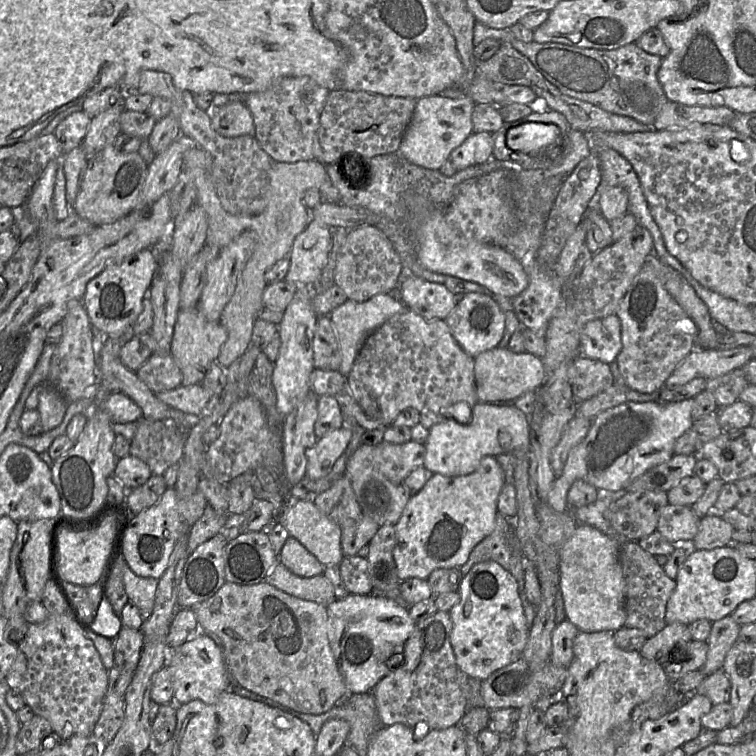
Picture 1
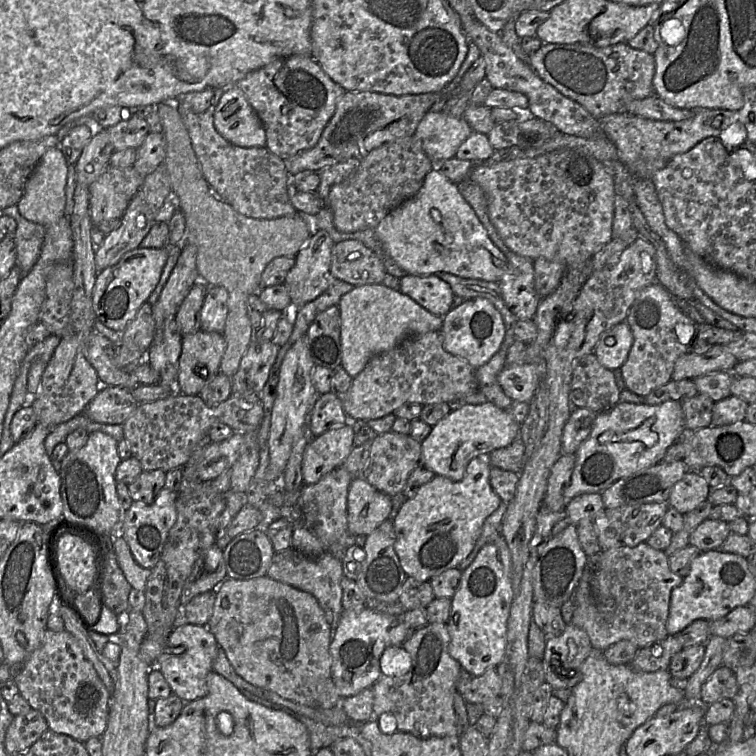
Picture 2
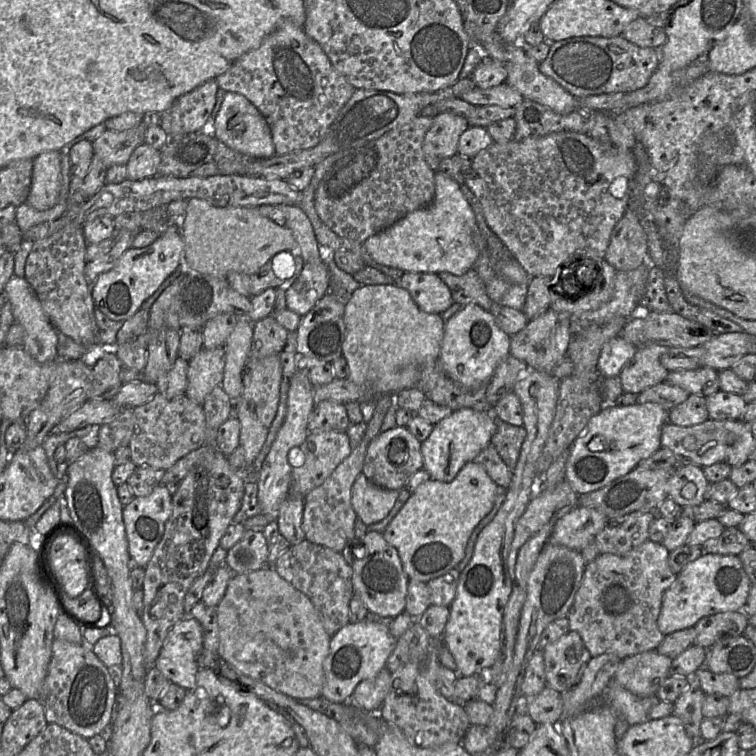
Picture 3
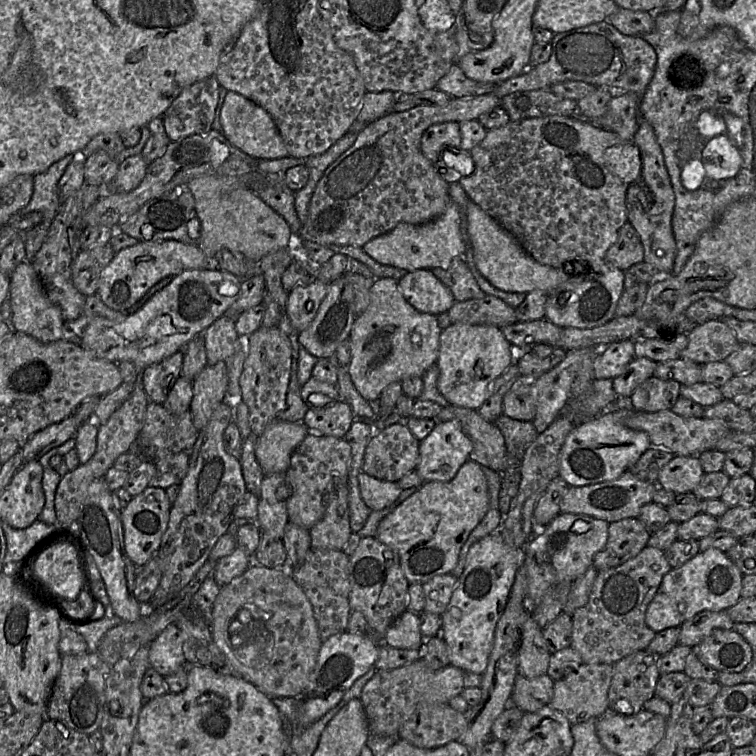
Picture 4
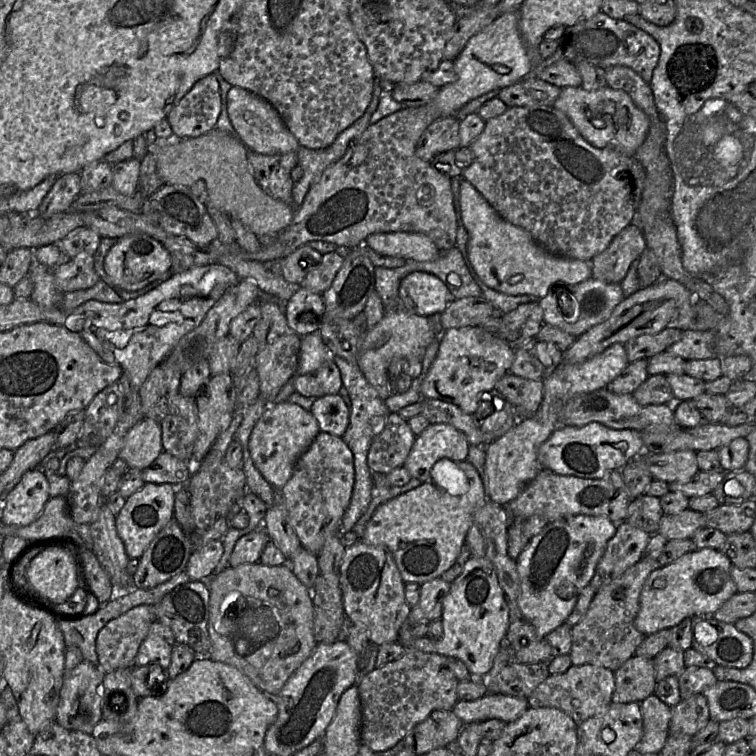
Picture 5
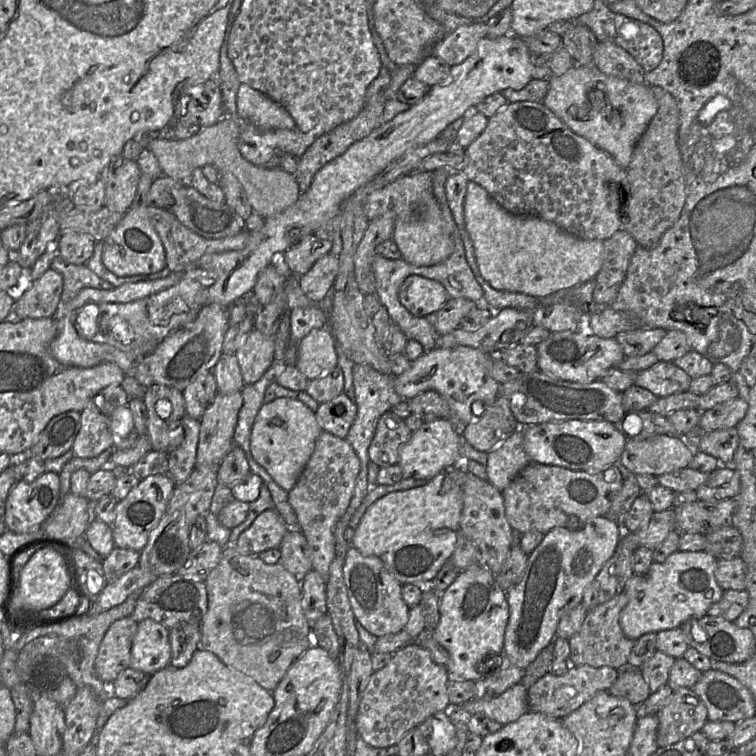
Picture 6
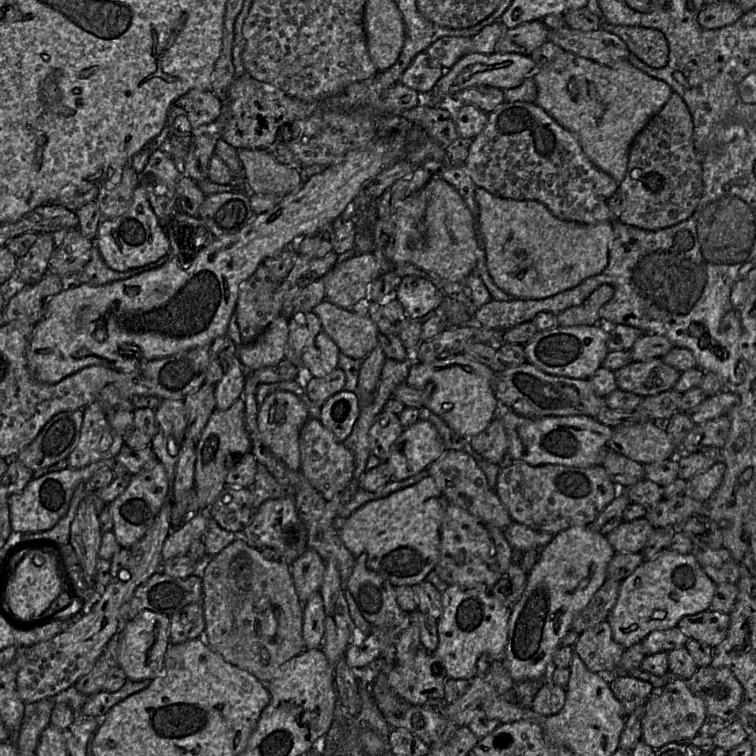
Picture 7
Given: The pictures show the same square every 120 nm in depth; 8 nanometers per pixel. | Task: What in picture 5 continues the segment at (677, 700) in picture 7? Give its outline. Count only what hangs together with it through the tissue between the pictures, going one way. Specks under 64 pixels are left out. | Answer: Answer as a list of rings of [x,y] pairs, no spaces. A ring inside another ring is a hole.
[[[702,693],[681,699],[672,708],[672,718],[669,724],[669,735],[695,735],[703,729],[710,720],[709,708]]]

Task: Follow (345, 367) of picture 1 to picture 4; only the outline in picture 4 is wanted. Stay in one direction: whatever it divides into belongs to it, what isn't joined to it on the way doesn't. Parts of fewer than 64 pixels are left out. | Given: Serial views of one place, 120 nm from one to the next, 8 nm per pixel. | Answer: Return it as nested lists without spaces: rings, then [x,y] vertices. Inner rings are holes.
[[[376,278],[370,288],[369,306],[356,317],[349,335],[351,360],[348,370],[360,395],[365,400],[372,401],[379,398],[382,391],[392,382],[401,382],[413,376],[422,378],[425,372],[437,363],[441,331],[435,315],[421,313],[407,302],[397,280]]]

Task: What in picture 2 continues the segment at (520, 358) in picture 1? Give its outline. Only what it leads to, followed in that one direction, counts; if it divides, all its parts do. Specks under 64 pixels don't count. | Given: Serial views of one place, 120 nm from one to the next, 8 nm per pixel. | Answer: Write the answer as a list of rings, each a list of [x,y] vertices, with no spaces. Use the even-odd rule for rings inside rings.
[[[531,362],[505,366],[498,375],[503,392],[513,401],[529,403],[539,382],[539,367]]]

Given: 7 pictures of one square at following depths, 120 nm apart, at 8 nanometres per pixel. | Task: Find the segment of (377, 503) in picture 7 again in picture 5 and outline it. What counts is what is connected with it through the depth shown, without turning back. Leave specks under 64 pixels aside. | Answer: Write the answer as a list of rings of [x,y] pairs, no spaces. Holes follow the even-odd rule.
[[[445,459],[436,463],[431,470],[431,481],[423,482],[417,488],[378,506],[360,540],[389,550],[405,583],[423,584],[439,578],[455,563],[472,526],[475,512],[486,502],[487,495],[477,469],[467,460],[455,462]],[[437,476],[443,476],[444,481],[439,481]]]

